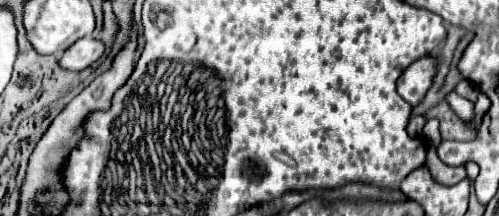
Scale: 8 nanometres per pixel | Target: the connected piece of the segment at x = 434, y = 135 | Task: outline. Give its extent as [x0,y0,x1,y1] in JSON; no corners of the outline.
[423,119,441,146]

